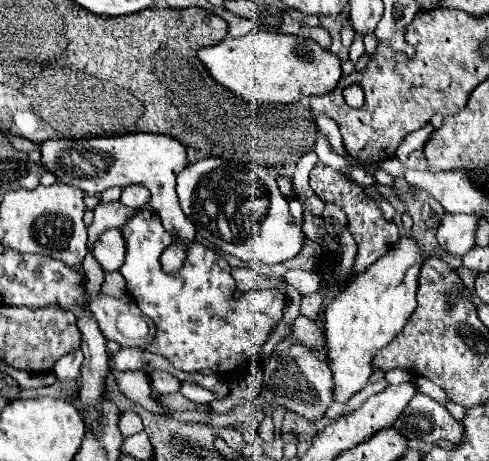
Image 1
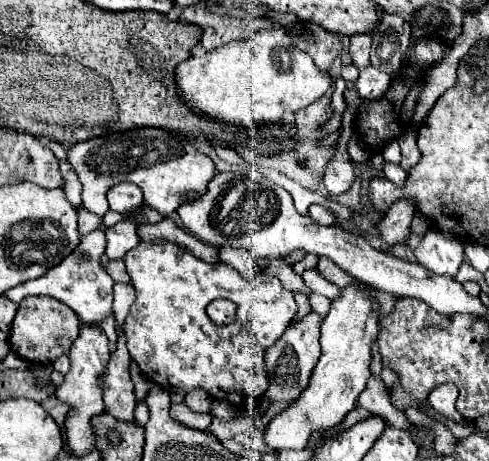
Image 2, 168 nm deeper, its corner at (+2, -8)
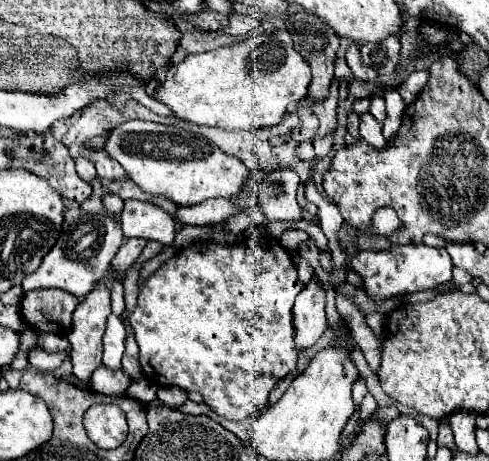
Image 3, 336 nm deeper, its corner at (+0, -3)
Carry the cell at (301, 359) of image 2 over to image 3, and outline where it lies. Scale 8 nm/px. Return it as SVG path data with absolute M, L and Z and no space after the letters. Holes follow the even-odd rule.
M312 277L294 303L294 325L296 325L296 347L300 351L312 347L328 329L326 323L326 293L322 283Z

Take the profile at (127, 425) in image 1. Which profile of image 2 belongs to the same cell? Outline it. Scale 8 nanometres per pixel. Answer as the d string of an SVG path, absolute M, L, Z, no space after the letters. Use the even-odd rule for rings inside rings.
M126 335L118 336L116 352L110 356L110 366L104 374L104 404L106 414L122 422L134 422L136 398L134 384L130 380L130 354L126 348Z

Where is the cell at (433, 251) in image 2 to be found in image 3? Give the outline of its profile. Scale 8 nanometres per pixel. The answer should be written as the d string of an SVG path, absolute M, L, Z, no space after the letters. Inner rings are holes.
M408 243L408 245L392 245L390 249L384 249L384 251L360 251L358 255L354 255L350 259L350 267L352 267L352 271L356 271L360 275L364 291L376 299L388 299L388 297L406 295L406 293L424 291L424 289L438 289L440 285L452 281L452 259L444 247L436 249L436 247L428 247L428 245Z

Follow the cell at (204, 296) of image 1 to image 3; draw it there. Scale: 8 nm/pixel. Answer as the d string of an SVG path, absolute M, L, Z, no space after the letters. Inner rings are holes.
M260 235L260 243L248 241L236 247L228 247L228 245L218 245L212 241L194 241L192 245L184 247L182 251L178 251L172 259L168 259L166 263L162 263L142 285L140 293L138 293L138 303L134 307L134 311L130 313L130 325L136 333L136 343L140 347L140 365L142 365L142 373L152 379L154 383L162 385L162 387L180 387L184 391L196 391L204 397L204 403L220 417L230 419L230 421L242 421L248 417L254 417L258 411L262 411L268 405L268 395L274 389L274 385L278 383L278 379L282 379L286 373L296 369L298 363L298 351L294 345L294 323L292 323L292 305L296 295L300 293L300 289L304 287L304 283L298 279L298 271L294 265L292 255L280 245L280 241L272 235Z

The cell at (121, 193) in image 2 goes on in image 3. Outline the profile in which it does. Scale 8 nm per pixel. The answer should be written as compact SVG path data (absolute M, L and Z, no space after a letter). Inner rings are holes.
M92 149L92 163L98 171L100 177L106 177L106 179L112 179L112 181L118 181L122 179L126 173L124 169L120 167L120 163L116 163L112 157L108 157L108 153L104 149Z

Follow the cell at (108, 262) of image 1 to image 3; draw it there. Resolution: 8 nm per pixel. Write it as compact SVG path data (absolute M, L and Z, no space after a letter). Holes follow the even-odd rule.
M130 199L124 203L124 211L120 217L122 217L122 231L126 239L142 237L142 239L156 239L164 245L170 245L176 237L174 217L154 203Z

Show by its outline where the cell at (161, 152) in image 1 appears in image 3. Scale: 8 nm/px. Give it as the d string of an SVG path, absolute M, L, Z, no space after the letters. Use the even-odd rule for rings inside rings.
M126 121L108 133L106 153L124 167L126 175L146 193L166 195L178 205L196 205L204 199L236 197L250 177L250 169L238 159L220 151L214 143L186 129L150 121Z

